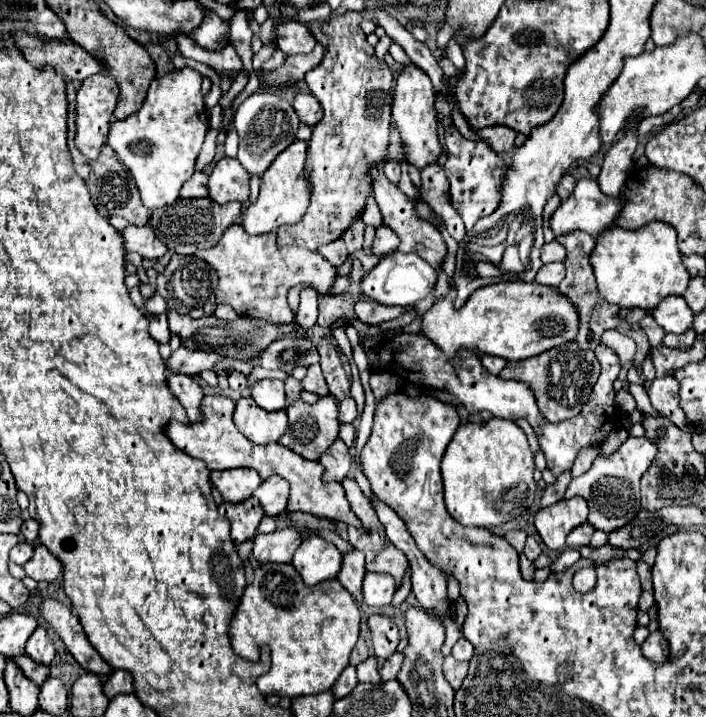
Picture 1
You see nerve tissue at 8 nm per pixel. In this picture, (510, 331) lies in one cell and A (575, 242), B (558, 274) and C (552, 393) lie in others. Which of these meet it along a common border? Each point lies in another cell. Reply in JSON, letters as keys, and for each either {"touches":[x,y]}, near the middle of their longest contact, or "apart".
{"A":{"touches":[572,307]},"B":{"touches":[545,285]},"C":{"touches":[541,352]}}

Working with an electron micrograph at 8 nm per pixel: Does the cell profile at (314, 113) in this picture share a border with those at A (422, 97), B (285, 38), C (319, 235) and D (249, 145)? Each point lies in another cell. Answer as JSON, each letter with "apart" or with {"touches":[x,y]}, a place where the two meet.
{"A":"apart","B":"apart","C":{"touches":[319,104]},"D":{"touches":[295,111]}}

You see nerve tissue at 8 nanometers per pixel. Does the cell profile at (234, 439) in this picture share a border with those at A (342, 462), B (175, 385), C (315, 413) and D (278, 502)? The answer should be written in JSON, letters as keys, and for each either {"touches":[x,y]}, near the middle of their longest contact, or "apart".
{"A":{"touches":[323,473]},"B":{"touches":[202,411]},"C":{"touches":[297,452]},"D":{"touches":[288,486]}}

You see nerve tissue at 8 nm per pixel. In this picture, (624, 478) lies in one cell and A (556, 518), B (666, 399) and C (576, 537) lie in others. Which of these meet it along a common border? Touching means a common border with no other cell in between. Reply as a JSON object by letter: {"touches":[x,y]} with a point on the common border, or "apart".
{"A":{"touches":[584,499]},"B":"apart","C":{"touches":[592,525]}}

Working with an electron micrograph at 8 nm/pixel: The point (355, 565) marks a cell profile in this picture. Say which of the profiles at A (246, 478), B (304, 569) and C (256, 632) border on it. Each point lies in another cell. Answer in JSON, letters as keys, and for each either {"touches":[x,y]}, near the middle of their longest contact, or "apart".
{"A":"apart","B":{"touches":[340,566]},"C":{"touches":[349,592]}}

